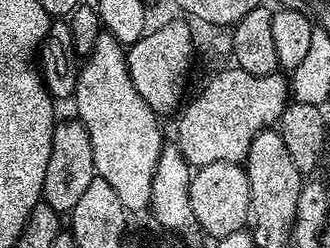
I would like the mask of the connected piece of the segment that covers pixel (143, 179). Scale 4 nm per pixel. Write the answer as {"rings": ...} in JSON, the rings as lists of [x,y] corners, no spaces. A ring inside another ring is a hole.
{"rings":[[[101,33],[98,41],[94,41],[94,49],[80,63],[74,102],[75,118],[86,125],[86,133],[90,133],[97,176],[113,187],[125,211],[145,210],[150,201],[154,169],[166,136],[160,132],[161,120],[156,112],[142,101],[142,97],[138,97],[138,89],[134,89],[134,81],[130,81],[128,56],[121,40]]]}

